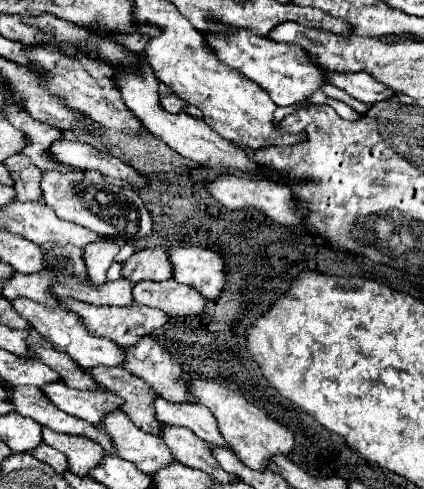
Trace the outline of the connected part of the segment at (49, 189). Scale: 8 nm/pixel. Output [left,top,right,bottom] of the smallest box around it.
[41,170,153,240]

